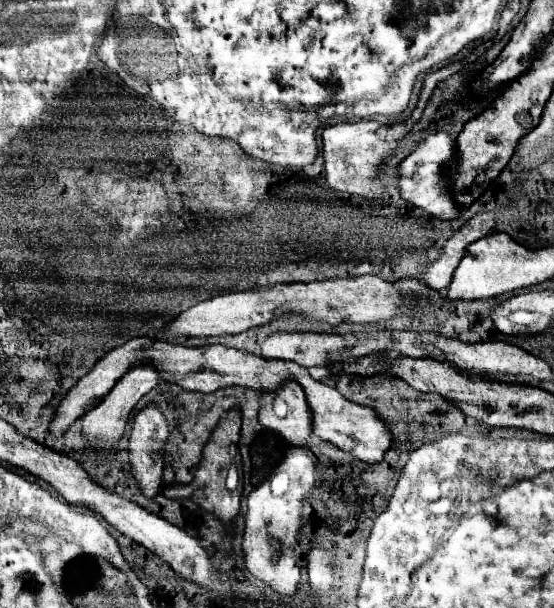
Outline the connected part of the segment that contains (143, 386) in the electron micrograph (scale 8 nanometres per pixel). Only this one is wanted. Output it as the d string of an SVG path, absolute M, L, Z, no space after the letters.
M148 361L146 363L140 363L140 365L132 365L128 369L128 373L116 381L116 385L112 387L112 391L94 407L90 409L88 413L84 413L82 417L82 431L88 435L88 441L94 449L112 449L114 443L122 437L124 433L124 427L126 427L126 421L128 421L128 415L130 411L134 409L134 405L140 401L142 395L146 395L148 391L152 391L156 385L158 385L158 379L160 379L160 371Z

